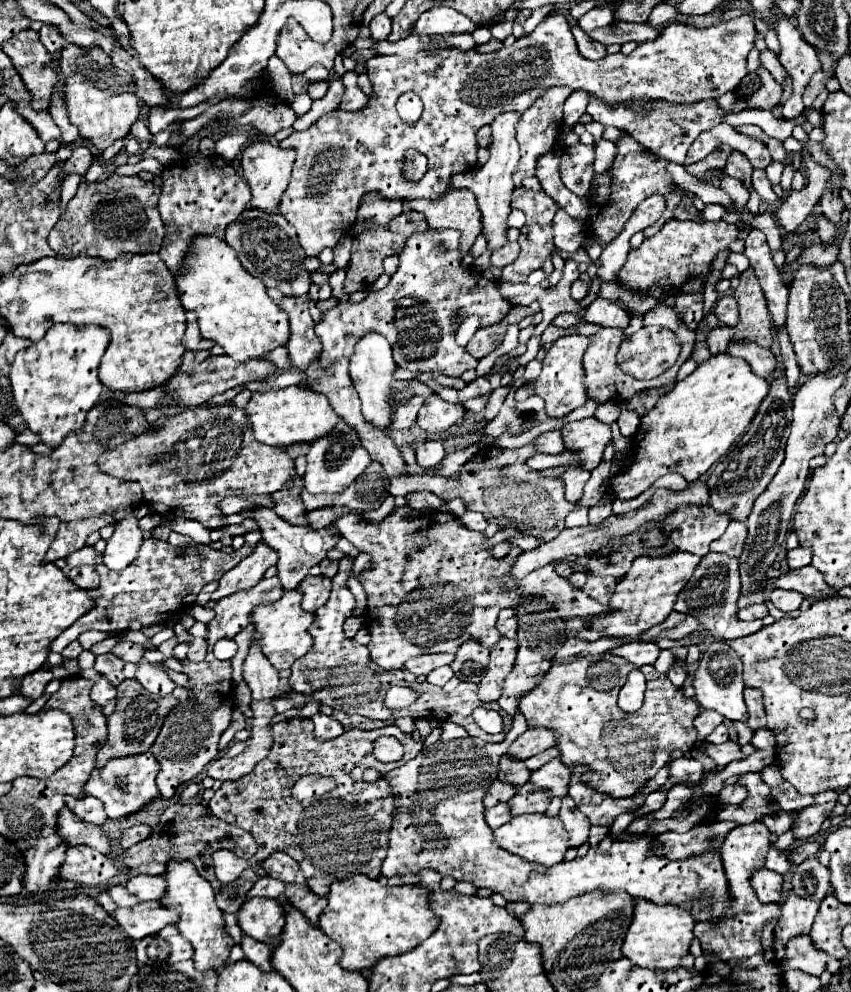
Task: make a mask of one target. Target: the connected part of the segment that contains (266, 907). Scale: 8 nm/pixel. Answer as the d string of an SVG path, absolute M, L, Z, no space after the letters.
M247 900L241 906L239 926L247 936L253 936L259 942L265 942L269 946L279 944L281 932L285 926L285 910L279 900Z

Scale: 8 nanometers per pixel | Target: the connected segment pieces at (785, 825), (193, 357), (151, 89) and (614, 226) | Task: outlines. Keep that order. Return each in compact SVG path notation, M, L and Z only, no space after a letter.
M781 811L777 816L765 816L762 822L771 833L780 836L788 831L792 826L792 820L788 812Z
M187 352L185 356L183 356L183 364L181 364L181 368L179 370L183 370L183 372L187 372L187 370L191 370L193 366L197 366L199 362L203 362L203 360L207 360L211 356L211 352Z
M137 68L133 72L135 80L137 80L137 96L143 100L145 106L155 108L155 106L169 106L169 98L163 94L161 84L145 70L145 68Z
M623 134L615 144L617 144L617 154L613 158L611 168L607 172L597 174L597 178L591 184L595 196L591 196L591 200L589 200L589 222L585 224L587 234L591 234L601 246L607 246L613 238L619 236L619 232L623 230L631 212L637 208L637 204L651 194L669 196L669 206L667 206L665 216L655 226L645 230L647 238L657 234L665 222L675 218L673 216L675 208L687 208L687 206L693 204L691 198L667 174L667 164L669 162L665 158L661 158L657 154L643 154L647 148L643 144L639 144L631 134Z

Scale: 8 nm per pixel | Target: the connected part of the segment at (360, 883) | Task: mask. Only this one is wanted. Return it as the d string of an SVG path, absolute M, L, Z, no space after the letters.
M357 874L349 880L339 880L331 886L331 892L327 896L329 904L325 906L319 928L335 942L341 944L343 948L343 958L341 958L341 968L349 972L363 972L371 970L381 958L385 956L399 956L403 952L413 950L417 944L421 944L425 938L429 938L437 926L439 918L433 914L429 906L429 890L425 886L383 886L377 880L371 880L369 876Z

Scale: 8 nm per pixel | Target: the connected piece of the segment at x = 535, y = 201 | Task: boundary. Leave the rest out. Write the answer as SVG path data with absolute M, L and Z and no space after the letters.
M525 190L523 196L519 196L519 198L513 200L513 208L523 210L525 216L527 216L527 222L525 222L525 226L521 228L521 236L519 236L521 254L519 254L519 258L517 258L513 264L509 264L509 266L503 268L501 280L505 280L505 282L525 282L527 276L529 276L533 270L541 268L541 264L543 264L543 262L553 254L553 250L555 250L555 244L553 244L553 216L555 216L555 212L557 212L559 206L557 206L549 196L545 196L545 192Z

